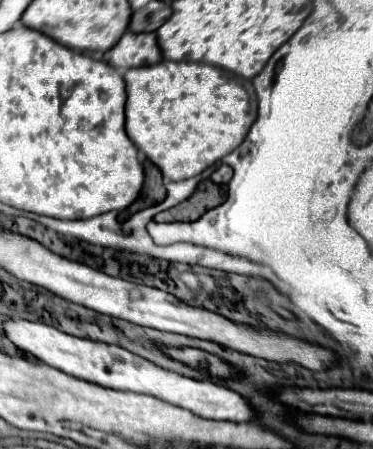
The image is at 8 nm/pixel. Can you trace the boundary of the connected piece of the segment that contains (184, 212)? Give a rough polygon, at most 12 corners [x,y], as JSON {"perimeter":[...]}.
{"perimeter":[[211,179],[195,193],[153,219],[195,221],[227,199],[227,187]]}

